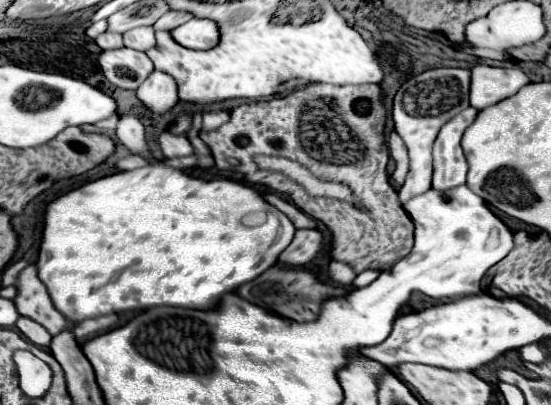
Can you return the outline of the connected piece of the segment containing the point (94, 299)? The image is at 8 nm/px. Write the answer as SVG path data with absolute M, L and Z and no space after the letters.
M128 112L120 114L116 136L134 154L150 160L152 166L88 182L60 196L46 210L44 238L36 264L38 276L48 288L52 304L56 304L56 310L60 310L70 324L80 324L86 318L110 312L150 306L216 308L220 296L236 292L242 284L256 280L260 272L278 262L278 256L292 242L292 222L270 206L258 190L233 179L204 180L156 164L146 148L144 126L136 116Z

